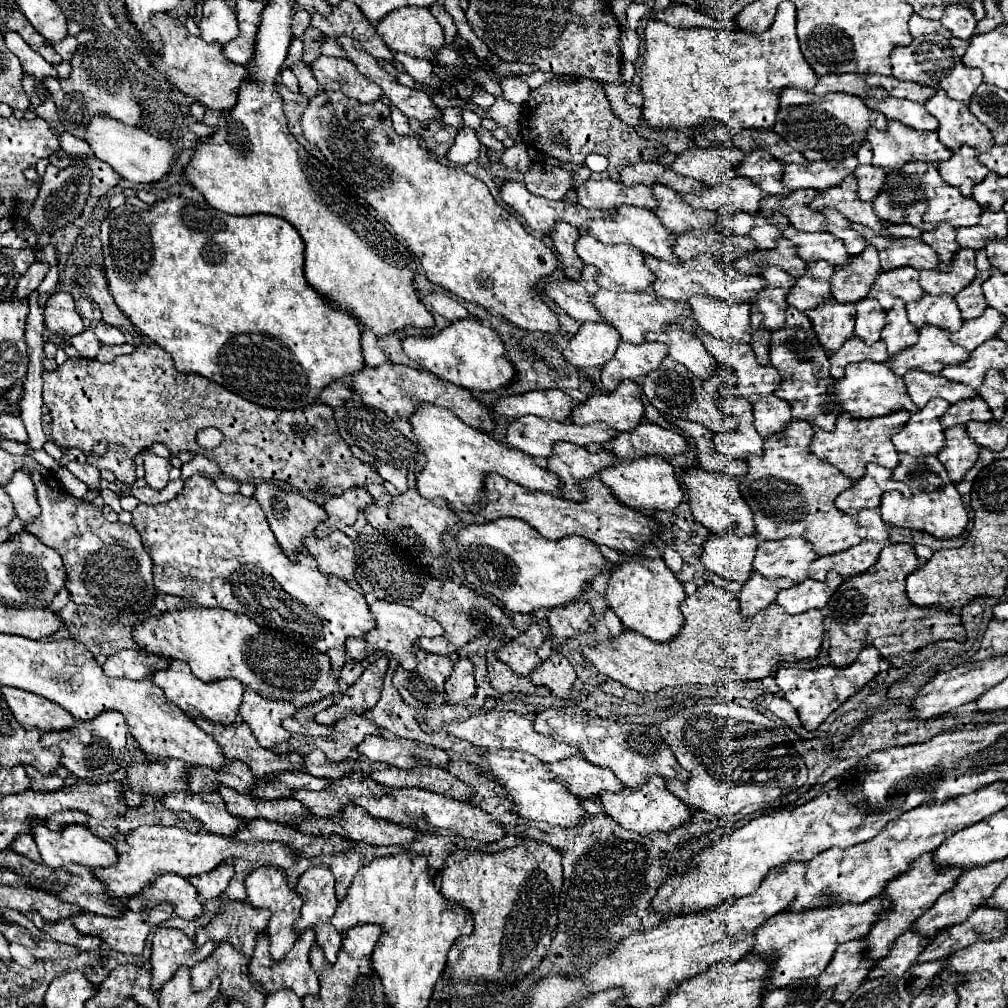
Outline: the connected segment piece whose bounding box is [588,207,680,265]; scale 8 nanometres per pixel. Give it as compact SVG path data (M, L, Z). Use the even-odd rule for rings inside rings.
M620 207L618 211L612 213L610 219L594 219L588 223L588 231L590 235L594 235L596 239L600 239L602 243L628 243L638 247L642 253L652 255L656 259L668 261L672 265L680 263L680 259L672 253L672 245L676 243L676 237L670 229L664 229L664 225L660 223L660 219L648 211L648 209L640 209L640 207Z

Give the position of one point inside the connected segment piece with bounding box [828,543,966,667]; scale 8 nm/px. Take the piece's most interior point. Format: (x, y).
(872, 609)

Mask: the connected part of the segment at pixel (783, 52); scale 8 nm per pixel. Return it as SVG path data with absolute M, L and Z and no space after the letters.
M790 1L780 3L772 27L760 35L746 31L716 31L716 29L676 29L662 21L646 25L646 55L642 67L640 91L644 97L642 117L654 129L696 127L706 119L716 119L732 131L740 129L772 129L780 107L780 91L796 87L812 91L818 77L800 53L796 37L796 7Z

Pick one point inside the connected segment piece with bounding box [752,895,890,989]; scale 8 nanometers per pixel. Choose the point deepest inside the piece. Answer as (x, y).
(801, 944)

